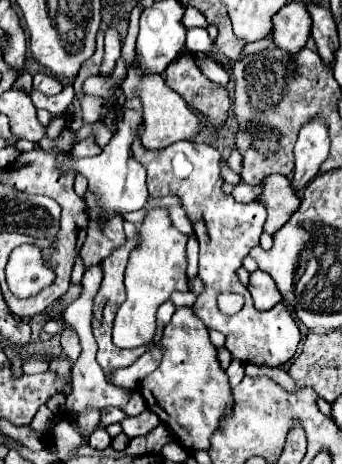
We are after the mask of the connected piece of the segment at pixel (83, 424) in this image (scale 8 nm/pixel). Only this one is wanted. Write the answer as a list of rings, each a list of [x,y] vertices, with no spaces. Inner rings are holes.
[[[88,409],[88,413],[80,413],[80,417],[76,419],[78,427],[80,427],[80,435],[88,437],[94,431],[94,425],[98,423],[98,419],[100,419],[98,409]]]

